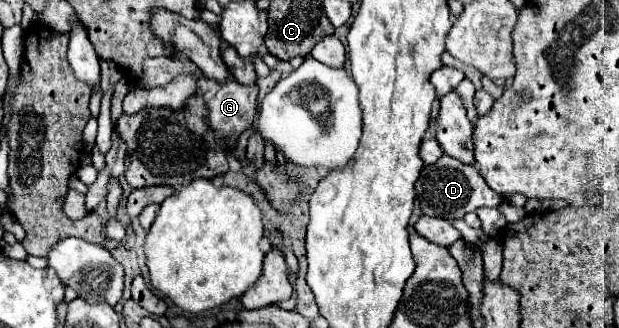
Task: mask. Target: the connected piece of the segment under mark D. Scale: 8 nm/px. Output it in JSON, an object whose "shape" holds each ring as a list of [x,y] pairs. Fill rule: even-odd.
{"shape":[[[443,154],[441,160],[437,160],[437,164],[423,166],[421,176],[415,182],[415,190],[417,190],[417,198],[421,202],[423,214],[447,218],[447,220],[463,218],[467,212],[475,212],[481,206],[497,208],[503,202],[503,198],[485,184],[483,176],[473,166],[467,166],[447,154]]]}

